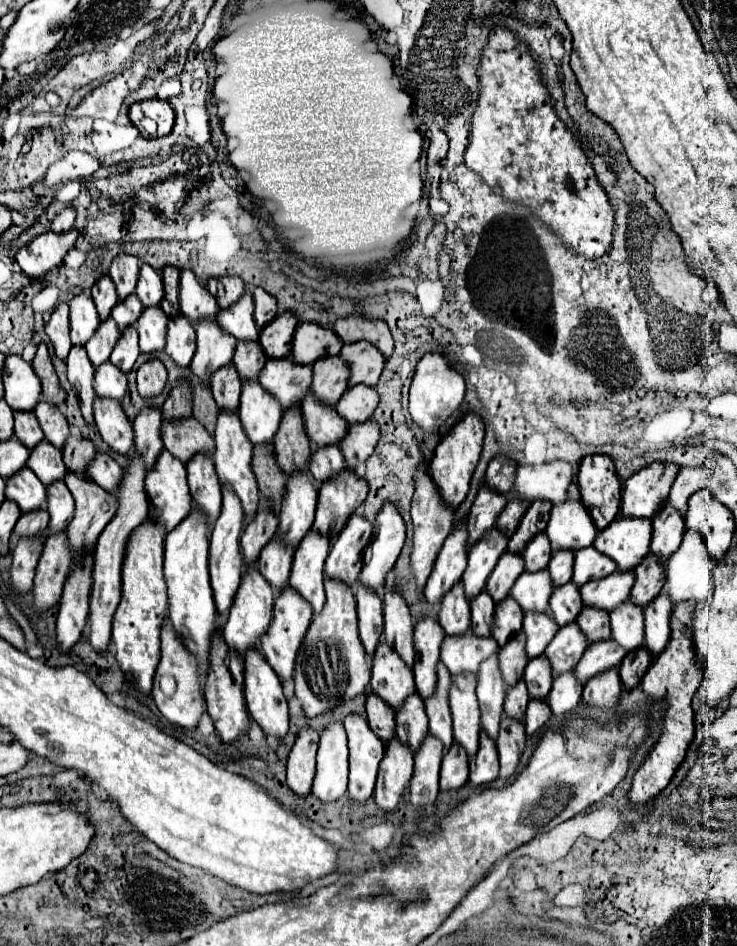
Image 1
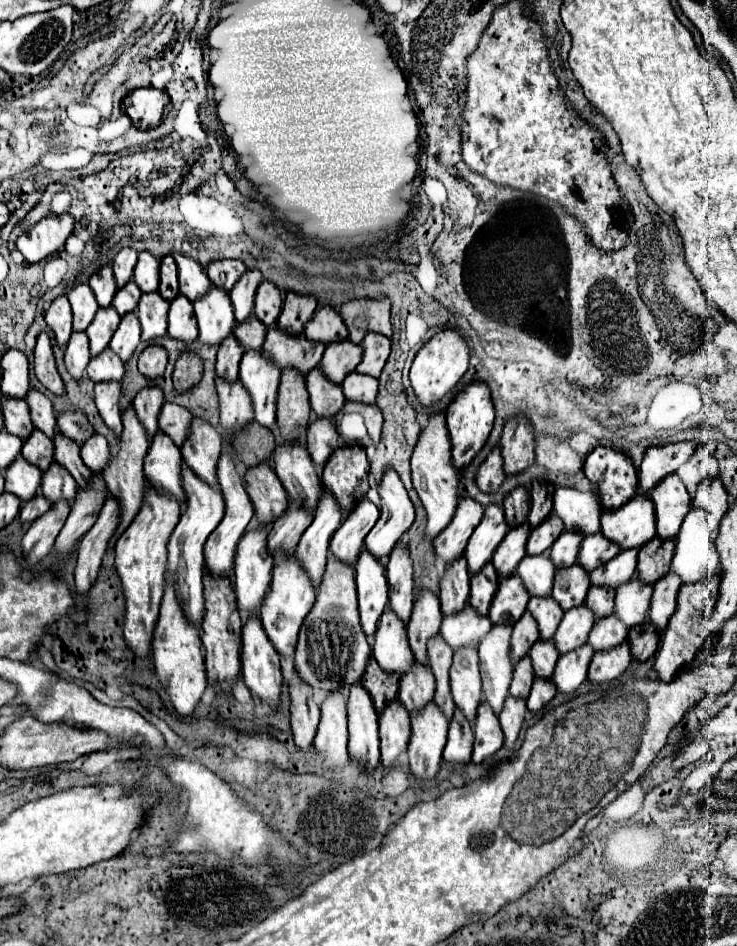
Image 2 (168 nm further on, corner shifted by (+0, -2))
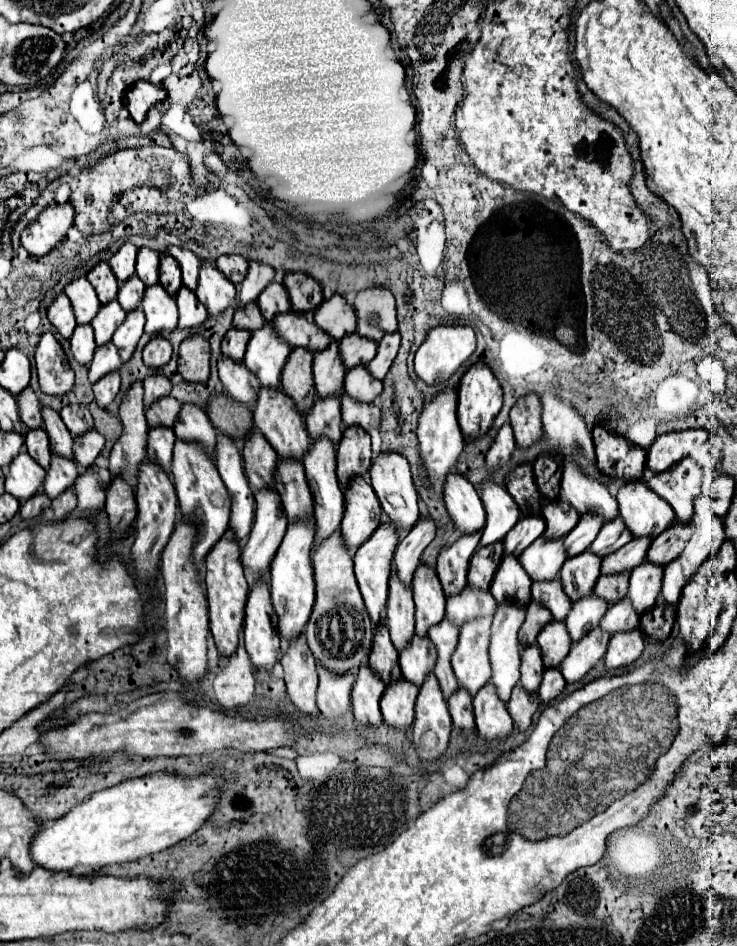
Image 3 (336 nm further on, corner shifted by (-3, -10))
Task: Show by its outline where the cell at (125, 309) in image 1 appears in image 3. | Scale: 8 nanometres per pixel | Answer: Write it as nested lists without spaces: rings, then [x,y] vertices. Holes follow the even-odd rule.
[[[132,276],[118,290],[118,302],[120,302],[120,306],[126,312],[132,312],[132,308],[138,308],[140,300],[144,298],[144,290],[146,290],[146,286],[140,282],[140,278]]]

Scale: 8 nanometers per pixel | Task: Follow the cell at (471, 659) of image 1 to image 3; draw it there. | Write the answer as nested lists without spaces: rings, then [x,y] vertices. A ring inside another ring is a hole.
[[[466,586],[464,592],[458,596],[452,596],[446,600],[446,618],[452,620],[458,628],[466,624],[468,620],[476,620],[480,616],[494,616],[496,614],[496,602],[490,592],[472,590]]]

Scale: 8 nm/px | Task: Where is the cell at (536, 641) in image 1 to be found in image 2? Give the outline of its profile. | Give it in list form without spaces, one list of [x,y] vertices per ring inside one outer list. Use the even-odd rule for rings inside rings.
[[[533,596],[527,604],[527,610],[533,614],[533,618],[537,620],[539,624],[539,632],[541,632],[541,638],[547,640],[547,638],[553,638],[561,618],[563,618],[563,612],[561,612],[561,606],[551,598],[551,596],[545,596],[545,598],[537,598]]]

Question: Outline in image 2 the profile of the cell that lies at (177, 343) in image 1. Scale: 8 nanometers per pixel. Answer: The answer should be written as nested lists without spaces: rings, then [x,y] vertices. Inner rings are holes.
[[[177,296],[169,308],[169,336],[185,342],[193,342],[197,338],[197,318],[193,312],[193,302],[185,296]]]

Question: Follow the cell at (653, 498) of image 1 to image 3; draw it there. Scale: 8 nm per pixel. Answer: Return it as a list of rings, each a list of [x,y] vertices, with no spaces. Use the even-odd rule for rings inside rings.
[[[702,428],[676,432],[676,434],[662,434],[650,446],[646,466],[654,474],[670,470],[674,464],[684,460],[690,454],[690,450],[702,446],[706,440],[708,440],[708,432]]]

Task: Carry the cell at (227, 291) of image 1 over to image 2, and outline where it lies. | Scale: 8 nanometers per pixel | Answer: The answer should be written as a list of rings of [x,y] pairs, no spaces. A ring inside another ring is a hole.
[[[213,260],[209,266],[207,266],[207,274],[211,278],[211,282],[215,286],[221,286],[223,290],[231,290],[235,286],[235,282],[243,276],[245,272],[245,264],[241,260]]]

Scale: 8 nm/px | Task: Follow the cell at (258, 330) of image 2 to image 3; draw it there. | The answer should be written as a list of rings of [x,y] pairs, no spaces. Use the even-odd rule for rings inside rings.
[[[252,302],[248,306],[240,306],[236,312],[234,312],[234,328],[244,328],[244,330],[258,330],[264,326],[264,318],[258,310],[258,306]]]

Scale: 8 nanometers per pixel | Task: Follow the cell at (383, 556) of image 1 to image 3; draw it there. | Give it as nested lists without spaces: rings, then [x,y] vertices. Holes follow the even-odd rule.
[[[390,452],[388,456],[380,454],[370,468],[370,478],[372,478],[372,488],[374,488],[374,492],[382,504],[382,510],[388,514],[390,524],[400,532],[400,538],[404,538],[420,518],[418,494],[416,494],[414,484],[412,484],[408,460],[404,460],[404,456],[398,456],[394,452]]]

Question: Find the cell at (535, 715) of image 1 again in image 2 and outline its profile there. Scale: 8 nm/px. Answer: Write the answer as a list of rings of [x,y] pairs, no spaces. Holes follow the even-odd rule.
[[[535,678],[533,682],[533,688],[531,688],[531,694],[527,698],[527,708],[531,712],[539,712],[553,696],[555,696],[557,688],[553,684],[553,680],[541,680],[541,678]]]

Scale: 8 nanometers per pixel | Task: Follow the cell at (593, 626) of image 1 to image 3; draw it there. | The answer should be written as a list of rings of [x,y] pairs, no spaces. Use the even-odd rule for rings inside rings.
[[[614,574],[614,576],[600,576],[594,588],[594,594],[600,596],[602,600],[606,600],[608,604],[616,604],[620,600],[624,600],[626,590],[628,590],[628,578],[630,574]]]

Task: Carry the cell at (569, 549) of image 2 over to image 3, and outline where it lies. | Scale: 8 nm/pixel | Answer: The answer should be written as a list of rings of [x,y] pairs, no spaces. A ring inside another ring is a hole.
[[[584,514],[576,524],[576,528],[568,536],[564,536],[566,554],[572,558],[572,556],[578,556],[578,552],[584,552],[592,544],[592,540],[598,536],[600,528],[602,528],[600,516]]]

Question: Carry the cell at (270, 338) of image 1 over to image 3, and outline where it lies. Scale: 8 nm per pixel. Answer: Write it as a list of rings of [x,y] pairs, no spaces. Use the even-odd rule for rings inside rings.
[[[286,274],[284,286],[288,290],[292,310],[300,314],[314,312],[324,302],[320,284],[306,274]]]

